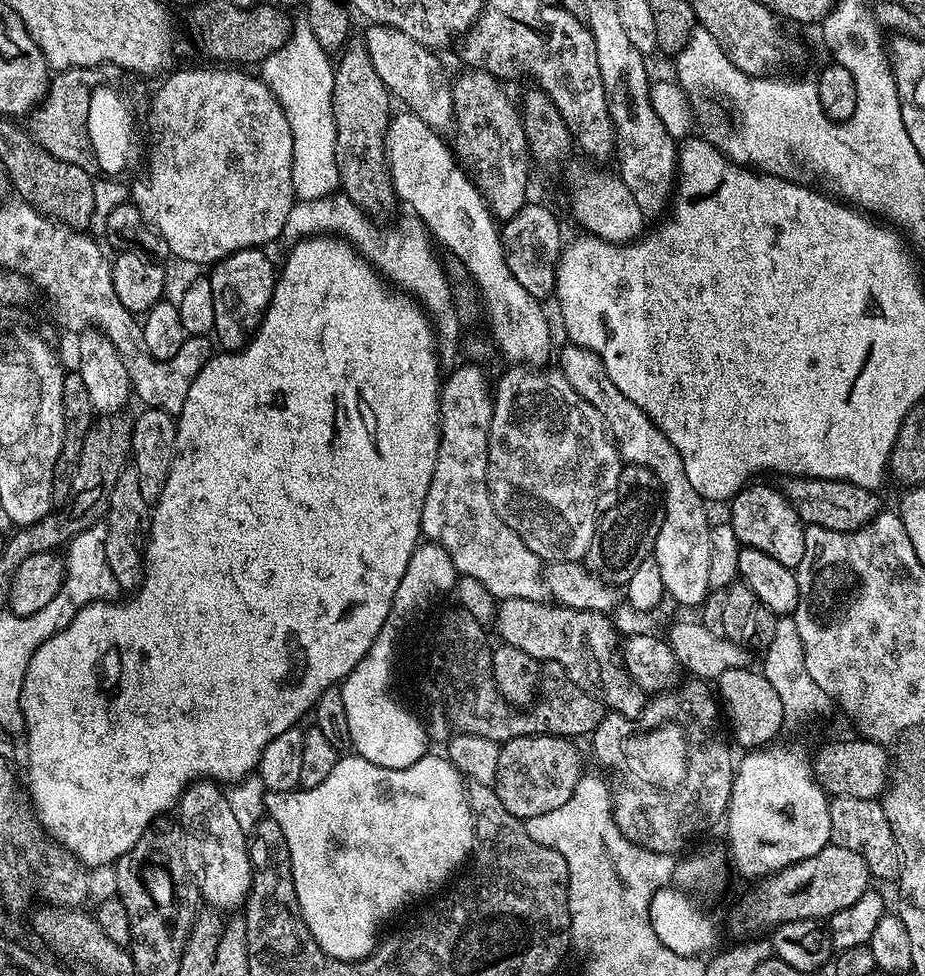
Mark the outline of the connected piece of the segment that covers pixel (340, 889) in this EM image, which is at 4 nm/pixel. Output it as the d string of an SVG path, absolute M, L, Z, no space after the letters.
M355 754L341 755L336 761L334 770L330 770L330 774L326 774L324 781L318 782L318 786L313 788L297 787L295 790L285 793L265 791L264 811L267 819L278 822L278 826L282 826L282 838L286 838L286 850L290 850L294 894L298 898L300 916L306 922L314 942L318 942L321 950L333 956L335 960L365 960L377 946L378 937L381 935L380 927L391 916L398 915L403 908L410 907L415 900L425 899L424 901L427 901L429 898L435 897L445 887L443 884L460 867L462 867L461 869L465 867L466 861L472 855L472 850L476 846L476 827L474 826L472 811L468 805L465 777L443 755L432 755L426 754L421 760L414 762L414 766L406 766L402 770L390 770L386 766L374 766L374 762Z

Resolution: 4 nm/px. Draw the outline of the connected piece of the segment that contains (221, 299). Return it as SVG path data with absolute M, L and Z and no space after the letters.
M243 248L211 265L208 281L214 290L214 340L221 349L243 348L260 328L278 275L277 265L272 265L266 253L259 248Z

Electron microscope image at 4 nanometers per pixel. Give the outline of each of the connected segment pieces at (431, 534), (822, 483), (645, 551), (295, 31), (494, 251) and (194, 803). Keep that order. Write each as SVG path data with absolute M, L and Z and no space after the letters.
M464 362L451 369L451 371L443 377L440 390L440 441L438 442L438 458L434 462L434 474L430 478L430 490L426 490L426 498L422 506L422 518L420 519L420 530L425 541L440 544L442 550L446 550L446 554L450 554L450 558L454 562L454 566L460 576L478 578L478 582L482 582L482 586L486 586L486 590L490 590L490 594L497 601L509 600L510 598L544 600L546 589L542 575L542 561L534 554L534 550L530 550L530 546L526 546L526 542L522 542L522 538L518 538L518 534L514 530L510 530L510 526L506 526L506 522L502 522L502 518L498 518L494 492L488 482L488 439L490 438L494 392L490 387L490 380L488 384L487 374L480 368L483 367L481 367L479 363Z
M786 476L779 481L778 487L800 515L805 525L825 528L835 532L857 532L870 523L882 510L880 492L863 488L854 482L814 478L813 476Z
M624 464L621 467L619 491L632 493L624 497L621 495L615 503L604 509L596 521L594 542L590 542L586 563L592 571L600 573L600 577L608 584L624 586L634 570L638 570L638 566L652 556L652 548L656 545L664 517L664 494L656 475L637 464Z
M296 22L292 25L288 40L262 61L258 72L264 85L278 98L286 114L286 122L290 122L290 134L294 138L292 191L295 199L326 198L335 193L340 187L340 179L332 109L334 64L329 53L318 46L318 38L310 34L310 26L306 22Z
M400 110L387 121L384 133L384 150L388 154L388 173L392 179L392 188L396 192L397 201L412 207L411 215L421 220L434 237L441 249L449 248L451 255L458 257L462 266L470 270L474 282L480 291L483 311L486 313L486 324L492 327L492 334L502 355L513 365L544 366L549 363L548 355L552 352L552 328L544 317L541 301L535 300L526 289L510 274L510 266L506 266L504 244L500 241L501 229L488 209L488 203L480 195L471 175L458 163L453 149L444 145L444 140L437 129L432 128L413 112Z
M201 778L188 785L180 795L178 813L180 812L180 828L184 831L184 864L196 883L195 891L200 891L199 899L205 905L221 910L236 910L248 899L248 888L252 884L252 863L248 857L249 837L238 826L234 813L230 810L230 802L225 789L219 783L208 778Z

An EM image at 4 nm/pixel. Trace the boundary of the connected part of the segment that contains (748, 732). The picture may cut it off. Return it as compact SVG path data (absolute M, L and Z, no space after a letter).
M739 668L738 670L726 670L716 681L716 692L725 710L727 719L730 718L732 726L733 743L744 747L744 750L755 750L769 745L777 736L781 726L785 725L782 700L774 691L761 671Z

